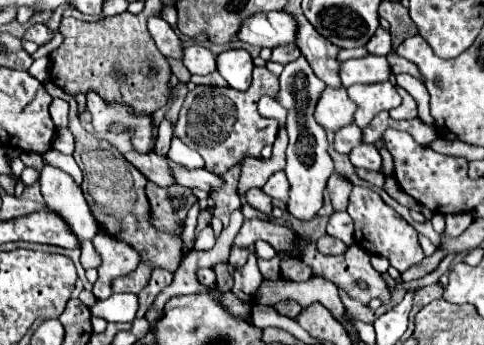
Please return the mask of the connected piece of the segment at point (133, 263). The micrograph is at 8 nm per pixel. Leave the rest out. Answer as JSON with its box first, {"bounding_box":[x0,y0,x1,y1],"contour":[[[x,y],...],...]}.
{"bounding_box":[93,236,141,300],"contour":[[[95,236],[93,238],[95,250],[101,254],[103,262],[99,266],[99,278],[93,284],[93,294],[99,300],[105,300],[111,296],[111,280],[113,276],[125,276],[133,272],[141,258],[135,248],[131,248],[125,242],[119,242],[111,236]]]}

